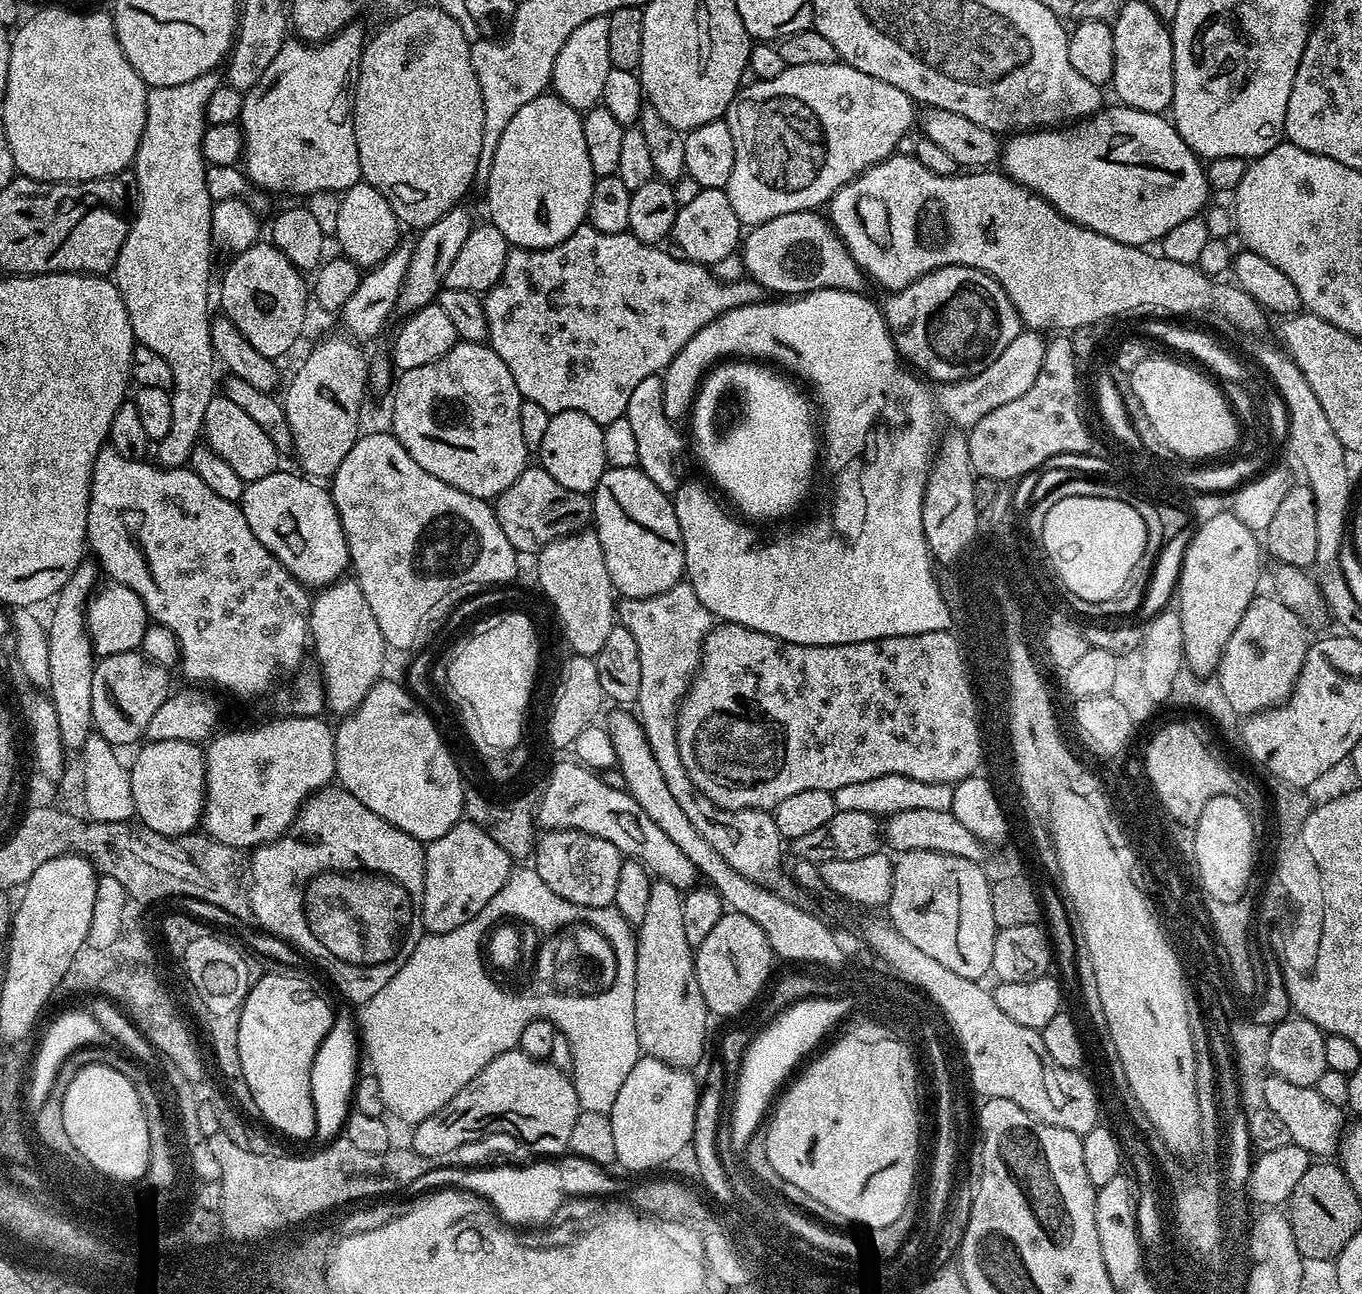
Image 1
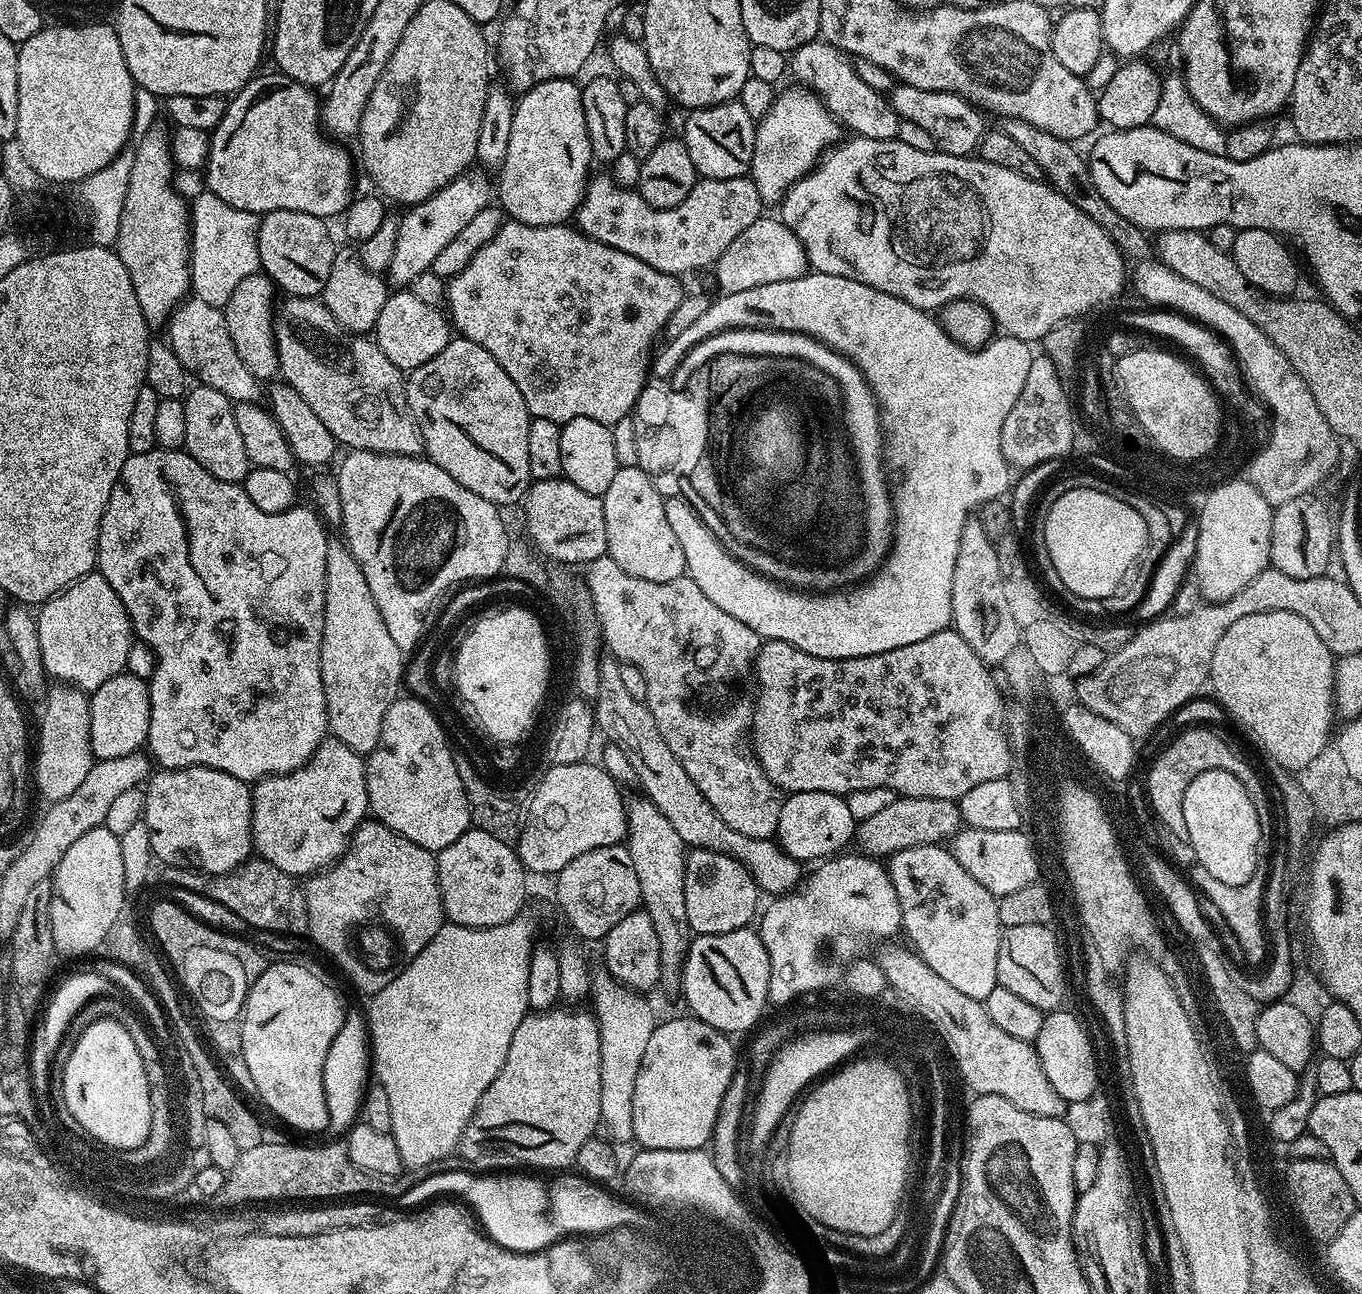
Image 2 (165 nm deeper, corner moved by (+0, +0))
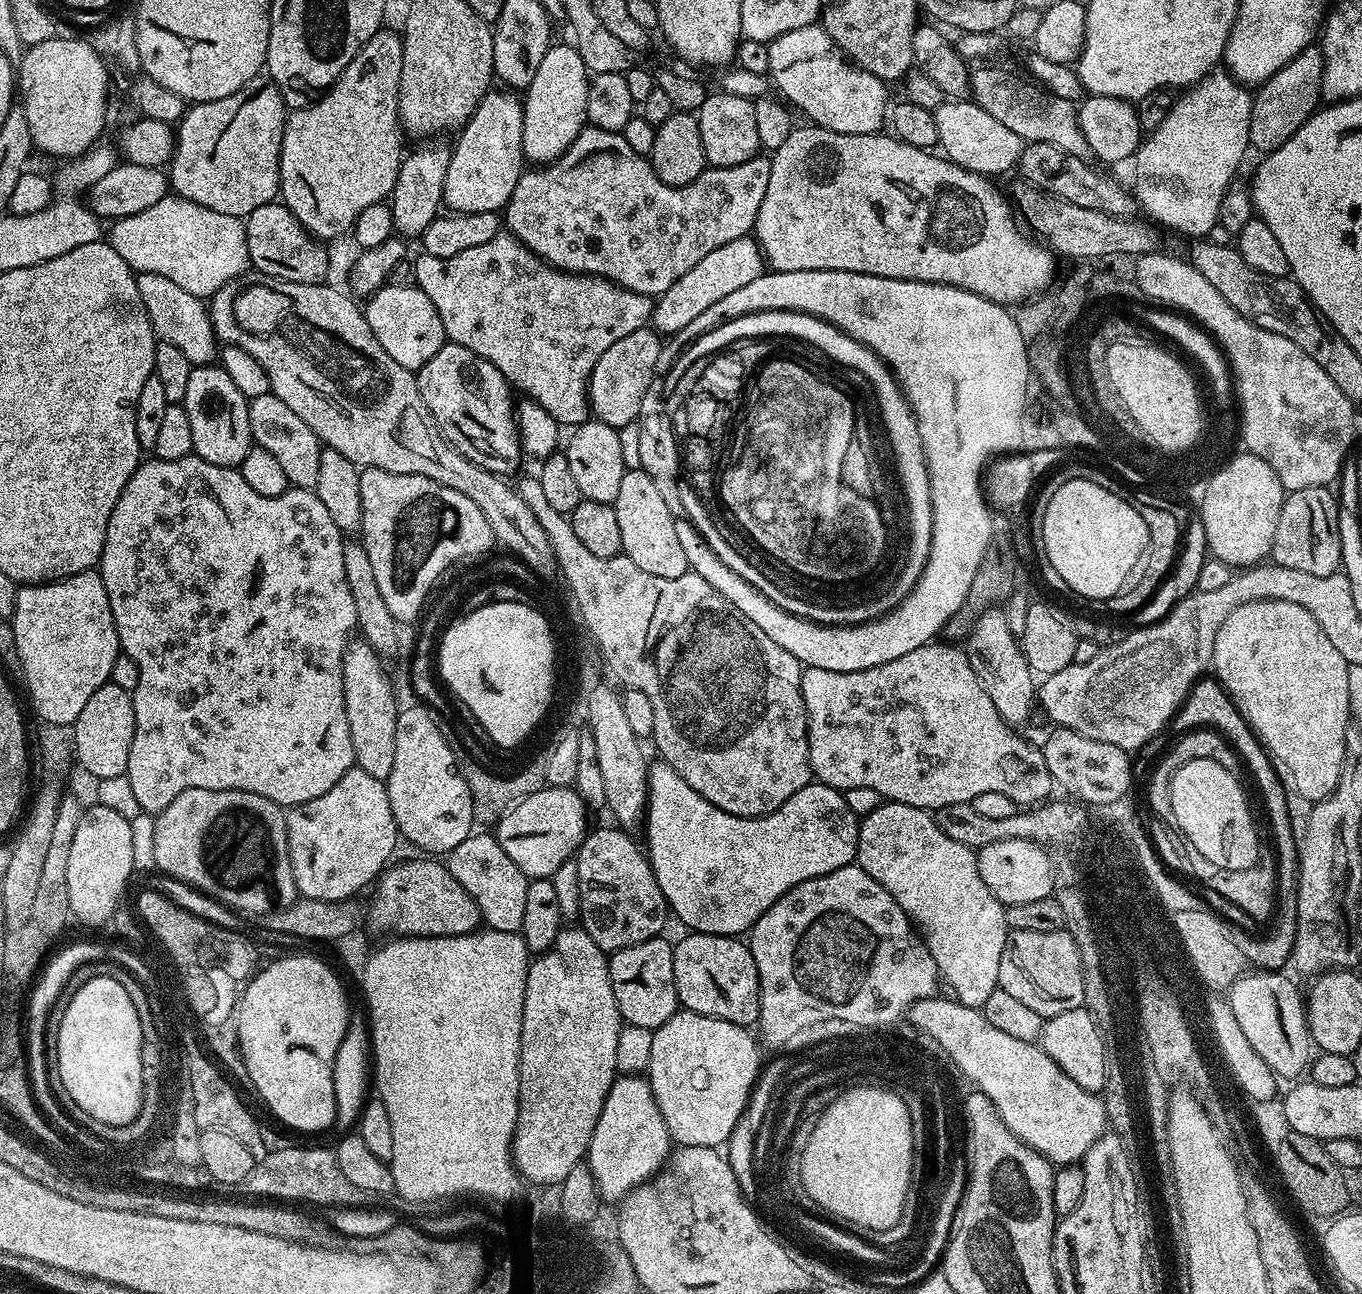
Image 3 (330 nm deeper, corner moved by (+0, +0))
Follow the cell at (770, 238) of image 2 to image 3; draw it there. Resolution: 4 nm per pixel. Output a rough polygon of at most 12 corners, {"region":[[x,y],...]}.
{"region":[[751,235],[710,250],[655,301],[671,334],[766,270]]}

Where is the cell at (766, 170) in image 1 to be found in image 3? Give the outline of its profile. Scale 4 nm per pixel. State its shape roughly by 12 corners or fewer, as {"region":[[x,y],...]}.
{"region":[[975,101],[934,109],[939,147],[989,178],[1019,165],[1025,142]]}

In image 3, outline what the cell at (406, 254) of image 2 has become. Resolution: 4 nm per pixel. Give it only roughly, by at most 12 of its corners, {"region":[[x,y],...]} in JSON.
{"region":[[490,90],[459,129],[453,213],[508,207],[525,171],[524,105]]}

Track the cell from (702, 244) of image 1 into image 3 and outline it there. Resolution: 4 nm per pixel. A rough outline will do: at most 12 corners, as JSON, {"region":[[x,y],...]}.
{"region":[[585,126],[502,220],[553,268],[659,298],[755,229],[771,159],[681,188]]}

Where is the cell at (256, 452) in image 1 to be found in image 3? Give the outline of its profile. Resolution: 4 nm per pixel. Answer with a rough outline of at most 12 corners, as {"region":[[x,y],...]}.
{"region":[[271,392],[248,402],[255,447],[315,489],[322,445]]}

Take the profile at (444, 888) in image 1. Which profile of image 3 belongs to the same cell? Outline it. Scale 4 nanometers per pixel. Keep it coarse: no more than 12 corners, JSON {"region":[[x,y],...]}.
{"region":[[495,835],[466,837],[446,863],[493,932],[520,932],[529,877]]}

